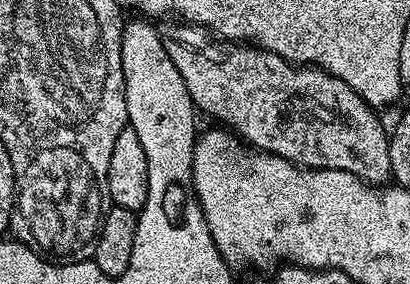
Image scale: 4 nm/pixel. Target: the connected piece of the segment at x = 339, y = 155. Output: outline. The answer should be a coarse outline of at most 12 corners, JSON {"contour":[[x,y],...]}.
{"contour":[[165,30],[196,111],[246,145],[368,184],[388,131],[337,76]]}

